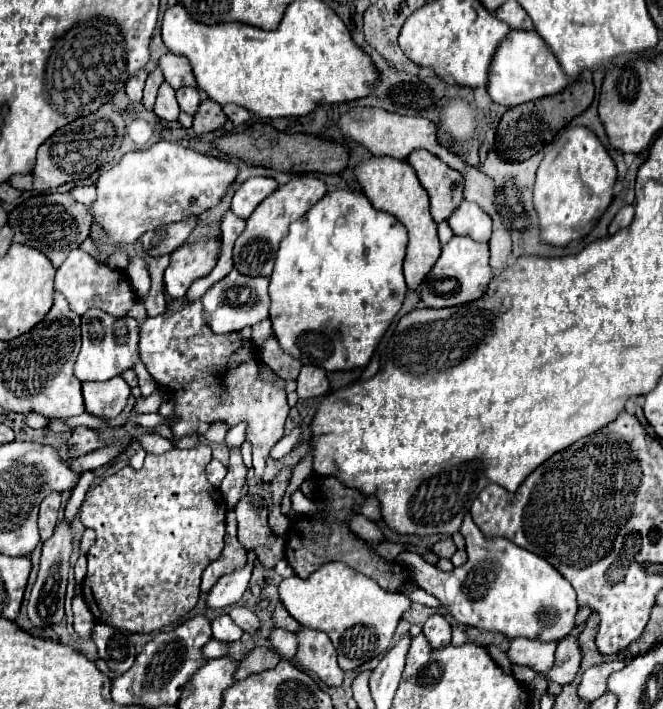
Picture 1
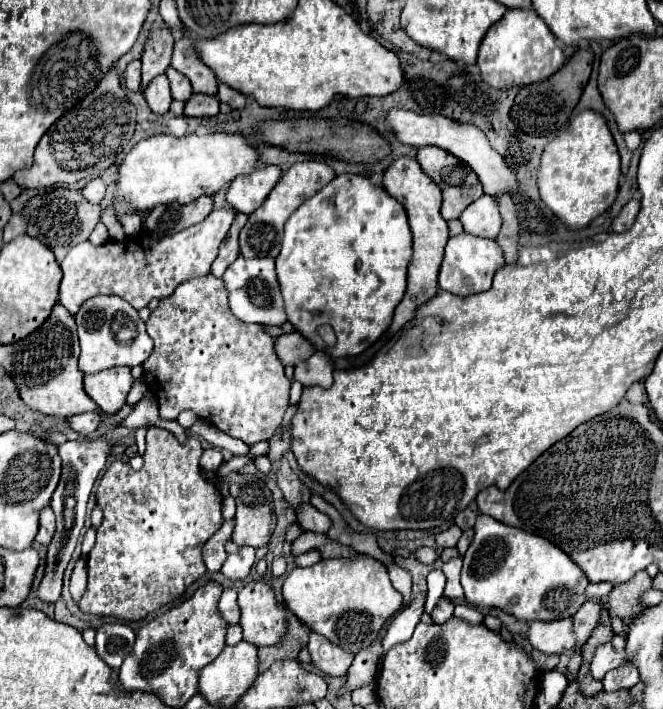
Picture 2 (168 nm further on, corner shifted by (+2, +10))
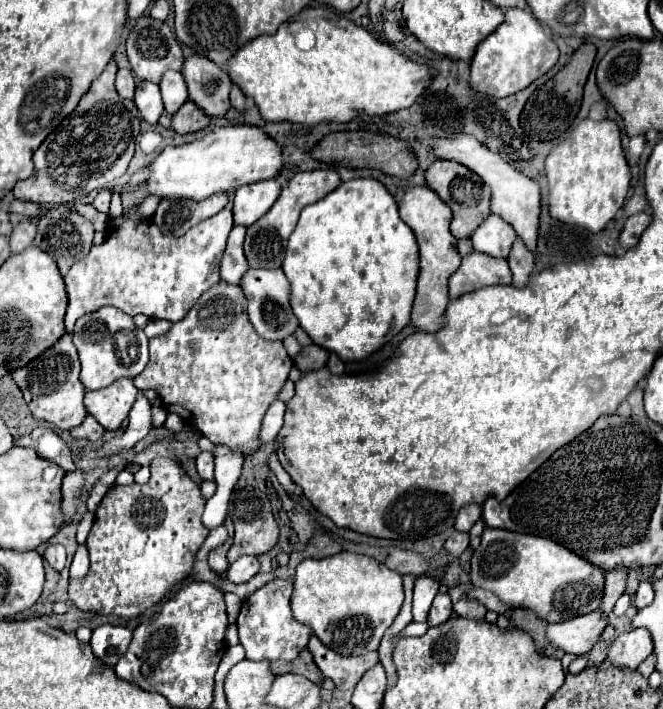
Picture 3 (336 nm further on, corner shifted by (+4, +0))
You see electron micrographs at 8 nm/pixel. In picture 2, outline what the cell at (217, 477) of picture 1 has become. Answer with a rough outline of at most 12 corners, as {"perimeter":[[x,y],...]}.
{"perimeter":[[207,448],[201,456],[201,468],[215,472],[223,462],[219,448]]}

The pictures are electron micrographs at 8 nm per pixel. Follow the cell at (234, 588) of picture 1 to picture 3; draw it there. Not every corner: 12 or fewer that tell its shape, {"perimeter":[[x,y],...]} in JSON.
{"perimeter":[[241,556],[227,568],[233,584],[251,580],[259,572],[255,556]]}

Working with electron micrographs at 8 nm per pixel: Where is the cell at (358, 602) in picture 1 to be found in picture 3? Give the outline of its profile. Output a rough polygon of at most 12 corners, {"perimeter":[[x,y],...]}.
{"perimeter":[[363,554],[303,560],[295,620],[343,656],[377,650],[401,574]]}

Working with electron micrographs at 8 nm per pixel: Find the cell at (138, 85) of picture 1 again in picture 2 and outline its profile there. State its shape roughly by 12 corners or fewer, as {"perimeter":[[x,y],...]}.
{"perimeter":[[131,60],[125,68],[125,86],[137,92],[141,86],[141,62]]}

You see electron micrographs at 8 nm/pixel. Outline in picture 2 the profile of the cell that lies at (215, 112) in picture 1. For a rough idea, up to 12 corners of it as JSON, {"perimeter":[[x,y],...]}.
{"perimeter":[[193,94],[185,102],[185,116],[213,118],[219,100],[209,94]]}

